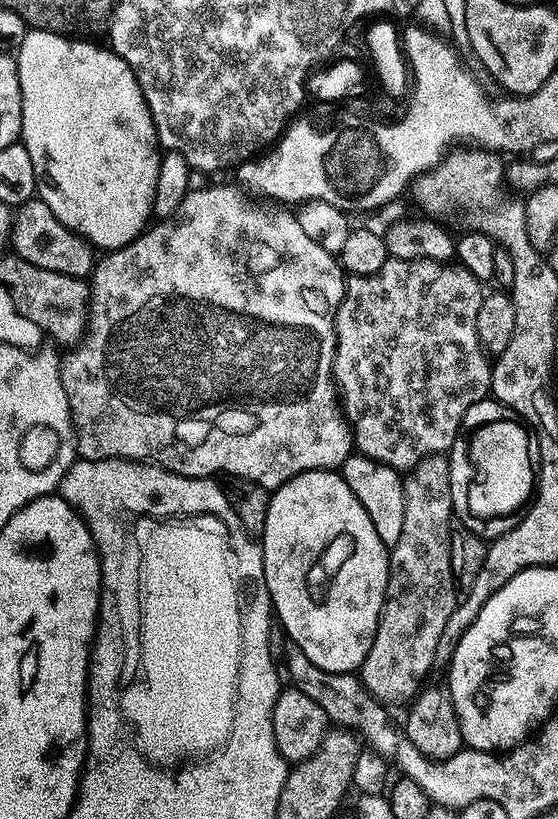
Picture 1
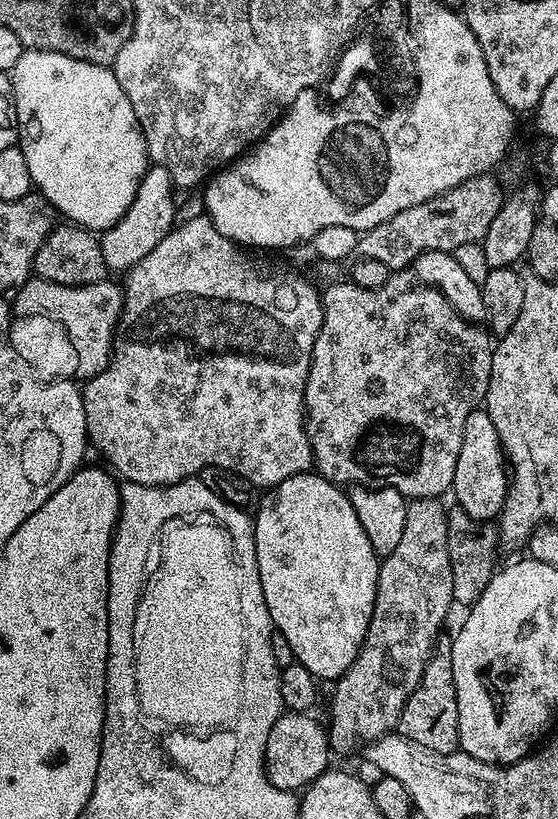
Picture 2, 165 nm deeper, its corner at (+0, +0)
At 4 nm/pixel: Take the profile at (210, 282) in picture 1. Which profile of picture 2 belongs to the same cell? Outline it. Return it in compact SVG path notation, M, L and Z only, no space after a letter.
M207 214L192 216L179 223L162 238L150 254L123 273L122 291L124 304L120 307L120 319L116 321L116 335L112 344L112 359L99 374L85 379L82 384L84 413L91 447L96 447L108 459L107 467L117 477L130 484L163 486L178 484L195 477L203 468L236 472L261 490L271 490L286 478L297 476L313 467L312 447L308 441L308 429L304 419L304 387L312 361L314 342L322 326L324 301L321 293L304 276L296 272L272 272L263 276L248 268L248 256L236 241L223 236L216 229L212 217Z

